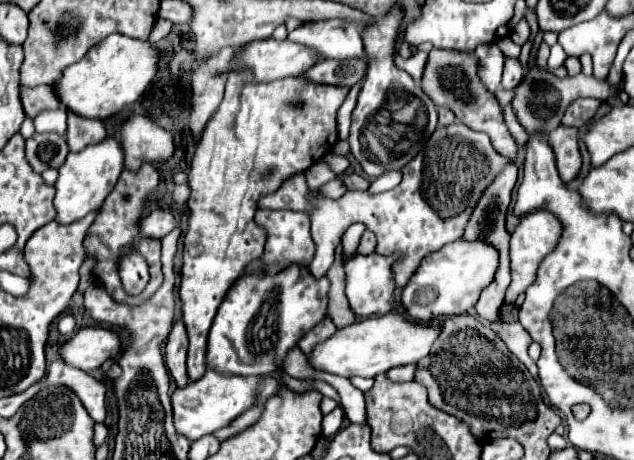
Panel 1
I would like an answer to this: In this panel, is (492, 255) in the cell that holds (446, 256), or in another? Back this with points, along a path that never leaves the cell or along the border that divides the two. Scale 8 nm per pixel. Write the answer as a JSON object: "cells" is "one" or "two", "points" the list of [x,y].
{"cells":"one","points":[[469,257]]}

